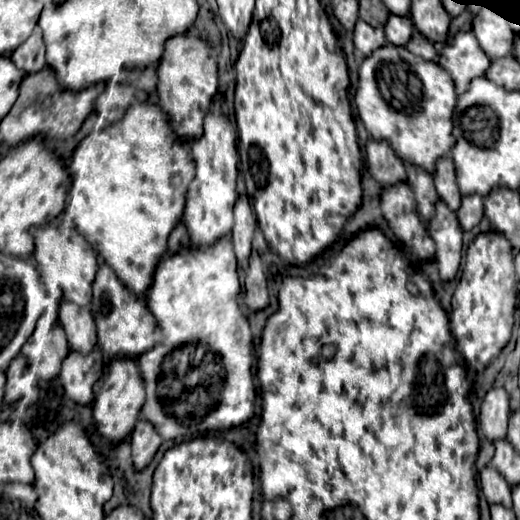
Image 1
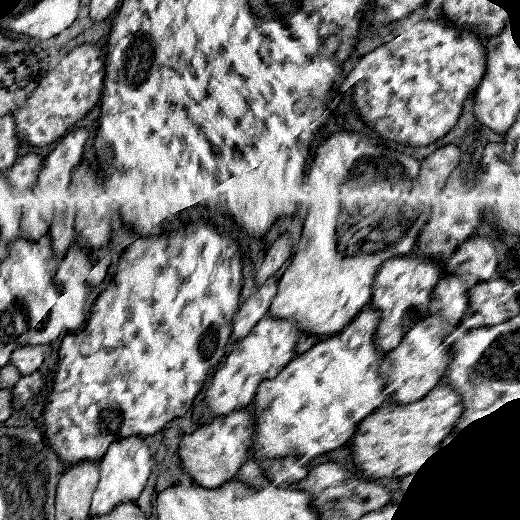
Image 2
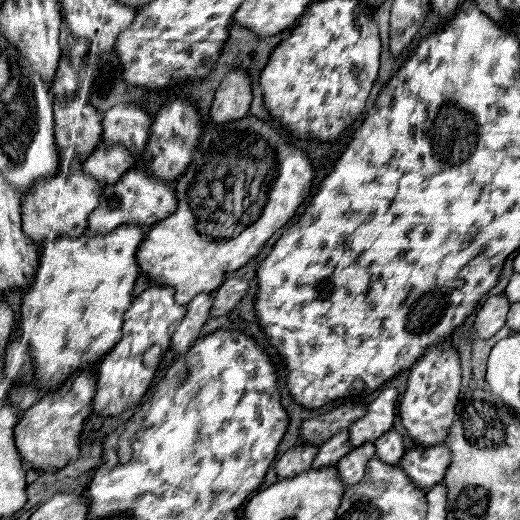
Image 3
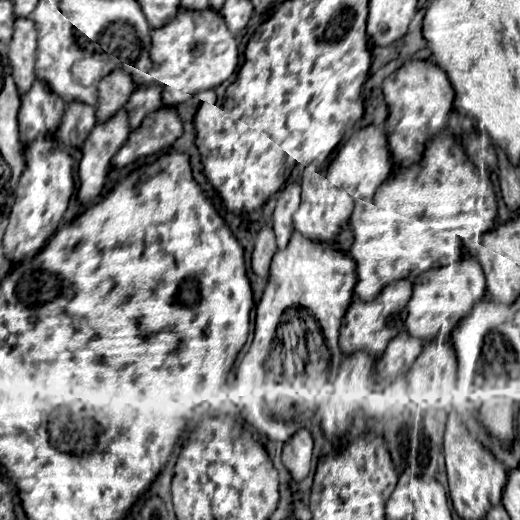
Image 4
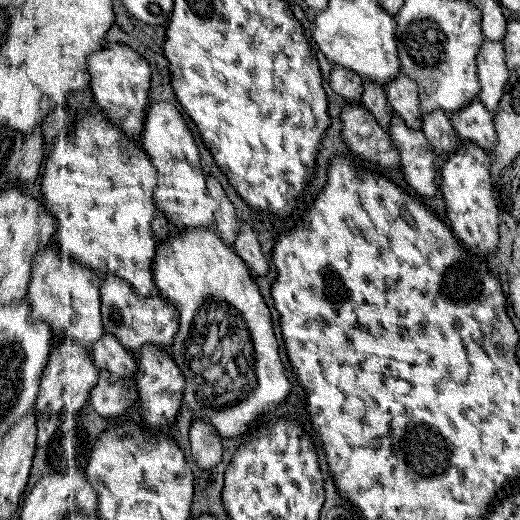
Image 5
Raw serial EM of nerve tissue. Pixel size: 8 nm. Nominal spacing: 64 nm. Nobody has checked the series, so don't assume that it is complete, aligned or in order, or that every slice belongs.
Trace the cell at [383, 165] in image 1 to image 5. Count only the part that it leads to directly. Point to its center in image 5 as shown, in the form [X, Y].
[347, 82]

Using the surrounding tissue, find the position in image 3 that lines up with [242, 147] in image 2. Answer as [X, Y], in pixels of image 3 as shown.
[329, 249]

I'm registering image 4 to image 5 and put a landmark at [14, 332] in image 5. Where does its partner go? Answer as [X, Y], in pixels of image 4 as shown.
[496, 322]

